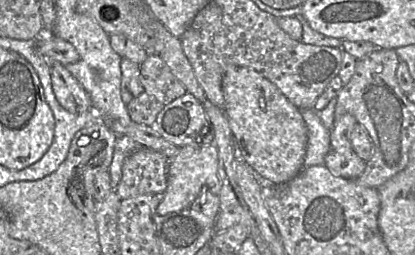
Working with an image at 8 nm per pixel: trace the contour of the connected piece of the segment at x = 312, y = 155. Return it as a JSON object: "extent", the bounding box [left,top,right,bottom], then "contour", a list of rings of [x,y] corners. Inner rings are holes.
{"extent":[302,109,332,167],"contour":[[[304,109],[302,116],[307,125],[308,137],[304,167],[323,165],[325,156],[332,150],[330,129],[325,127],[314,109]]]}

